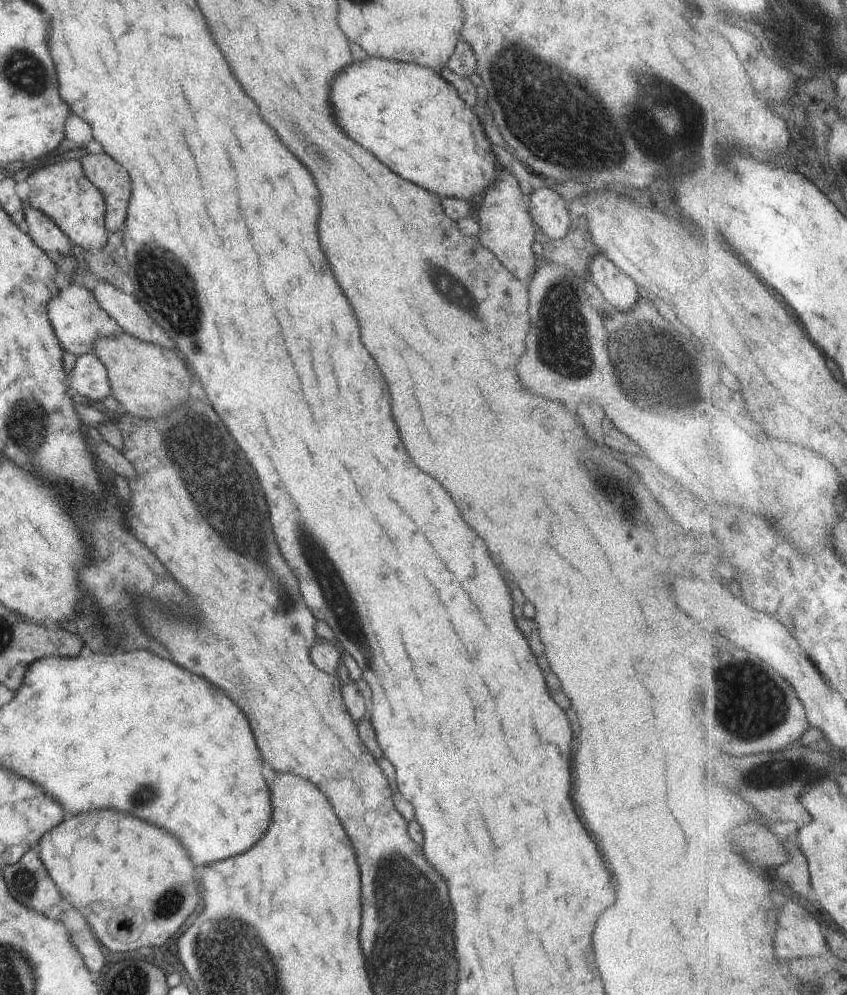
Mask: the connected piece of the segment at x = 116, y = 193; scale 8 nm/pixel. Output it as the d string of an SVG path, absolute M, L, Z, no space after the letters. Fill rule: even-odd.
M88 153L79 159L86 178L98 188L105 200L105 229L115 232L126 220L126 204L130 198L130 178L128 172L114 162L108 154Z

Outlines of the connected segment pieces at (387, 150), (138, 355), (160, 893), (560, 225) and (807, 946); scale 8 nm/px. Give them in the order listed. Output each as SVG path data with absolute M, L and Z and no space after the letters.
M368 56L364 62L354 62L348 68L342 68L332 80L330 102L336 106L338 126L350 134L354 142L382 160L386 168L416 186L440 196L458 197L472 203L497 177L498 161L491 149L492 142L484 136L482 126L474 116L479 109L470 108L456 89L430 67Z
M124 332L117 337L97 339L94 348L94 354L107 368L111 395L120 403L122 412L149 421L164 417L191 399L188 388L195 380L192 370L188 372L172 350L142 342Z
M114 810L88 812L63 820L44 834L36 849L62 898L78 908L102 944L106 944L104 934L108 932L108 920L116 908L126 906L140 908L148 922L138 946L161 947L180 930L200 898L199 869L180 842L158 826Z
M542 184L534 186L528 195L527 206L536 229L549 239L560 240L569 233L572 214L554 188Z
M790 900L782 908L776 950L780 960L822 956L830 951L829 938L826 929L804 906Z

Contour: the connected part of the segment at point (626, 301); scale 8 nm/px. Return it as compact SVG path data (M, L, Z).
M599 252L589 264L589 278L600 290L606 304L619 311L633 309L640 298L639 286L606 255Z

